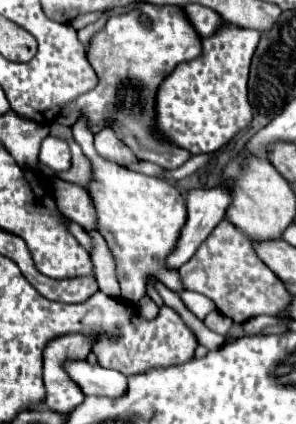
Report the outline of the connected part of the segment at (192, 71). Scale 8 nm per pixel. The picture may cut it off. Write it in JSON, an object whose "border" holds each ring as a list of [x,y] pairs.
{"border":[[[228,25],[228,29],[220,29],[220,33],[202,39],[202,55],[198,59],[180,63],[174,69],[174,73],[164,79],[156,99],[158,101],[156,123],[158,123],[158,129],[170,141],[188,149],[192,155],[214,153],[250,123],[252,107],[248,103],[248,71],[250,71],[250,59],[254,55],[254,47],[258,45],[258,39],[260,35],[254,29]]]}

